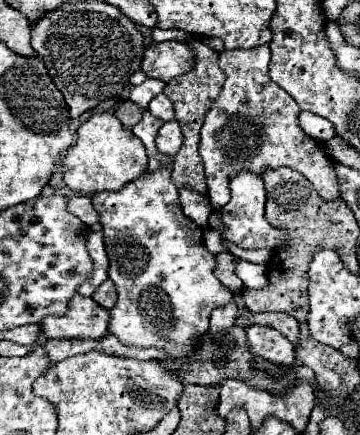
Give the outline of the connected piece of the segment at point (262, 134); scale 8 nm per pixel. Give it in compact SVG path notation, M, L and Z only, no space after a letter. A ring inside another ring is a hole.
M268 43L254 49L226 49L220 53L220 69L226 73L226 83L206 113L204 125L200 129L200 157L204 159L208 199L214 209L222 209L230 201L228 177L240 169L260 175L264 169L290 167L300 171L322 195L322 199L330 201L340 197L332 157L326 157L322 141L310 139L300 129L300 107L286 91L270 81L268 65Z

